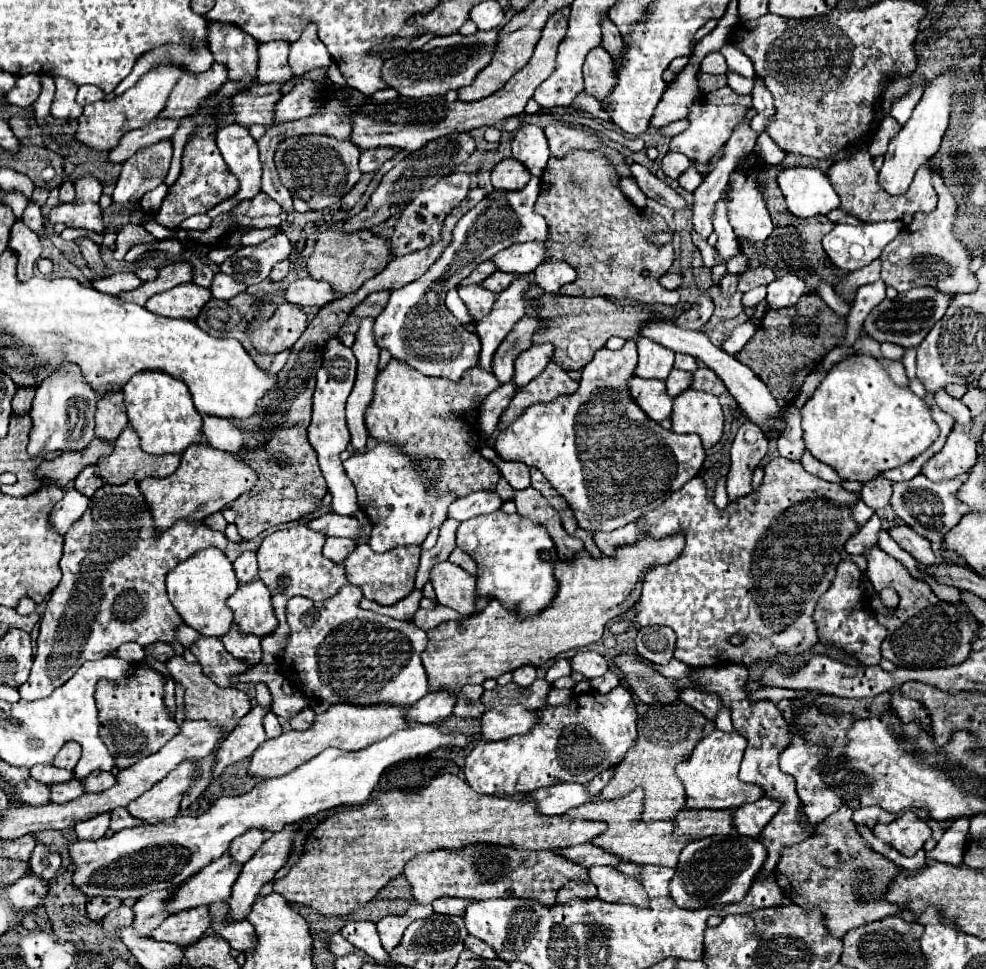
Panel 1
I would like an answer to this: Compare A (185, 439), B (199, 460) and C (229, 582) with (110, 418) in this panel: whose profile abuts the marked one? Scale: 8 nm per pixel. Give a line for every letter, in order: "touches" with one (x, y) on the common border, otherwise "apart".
A: touches (125, 408)
B: apart
C: apart

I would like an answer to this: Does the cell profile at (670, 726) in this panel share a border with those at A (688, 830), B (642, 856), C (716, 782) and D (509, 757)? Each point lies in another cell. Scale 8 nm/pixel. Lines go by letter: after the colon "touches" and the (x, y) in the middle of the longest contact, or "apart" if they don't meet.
A: touches (677, 813)
B: touches (642, 805)
C: touches (683, 761)
D: touches (632, 747)

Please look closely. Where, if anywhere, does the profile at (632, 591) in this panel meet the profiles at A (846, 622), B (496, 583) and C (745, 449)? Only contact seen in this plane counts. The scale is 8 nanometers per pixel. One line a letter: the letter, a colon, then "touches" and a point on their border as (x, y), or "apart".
A: apart
B: touches (542, 609)
C: apart

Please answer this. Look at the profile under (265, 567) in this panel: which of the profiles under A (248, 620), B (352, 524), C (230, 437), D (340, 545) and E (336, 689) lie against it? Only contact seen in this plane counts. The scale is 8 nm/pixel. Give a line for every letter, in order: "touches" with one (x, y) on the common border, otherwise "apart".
A: touches (272, 607)
B: touches (315, 530)
C: apart
D: touches (326, 557)
E: touches (309, 599)

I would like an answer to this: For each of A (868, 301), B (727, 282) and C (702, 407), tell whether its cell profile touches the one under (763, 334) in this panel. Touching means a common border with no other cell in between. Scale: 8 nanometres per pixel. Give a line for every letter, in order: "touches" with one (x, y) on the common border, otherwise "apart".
A: touches (845, 332)
B: apart
C: apart

